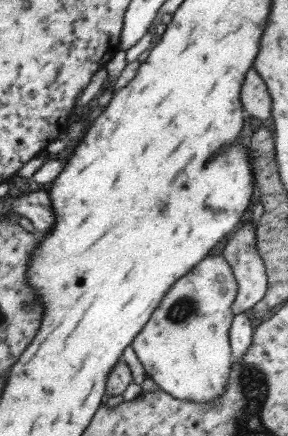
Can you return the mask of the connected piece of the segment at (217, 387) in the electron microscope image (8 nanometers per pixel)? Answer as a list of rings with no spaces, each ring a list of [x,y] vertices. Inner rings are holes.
[[[209,255],[189,277],[181,277],[165,293],[161,309],[153,313],[144,331],[132,343],[148,377],[159,390],[169,393],[173,399],[193,401],[201,406],[215,404],[225,393],[233,360],[228,331],[234,316],[231,304],[236,290],[237,281],[225,258]]]

